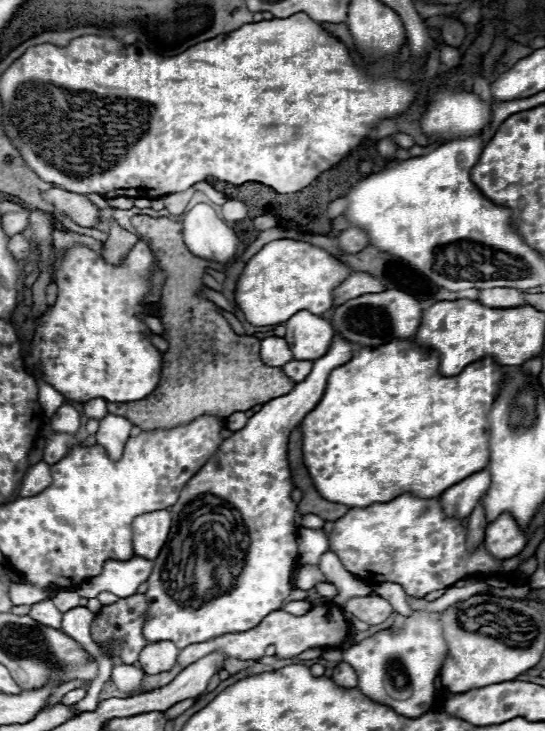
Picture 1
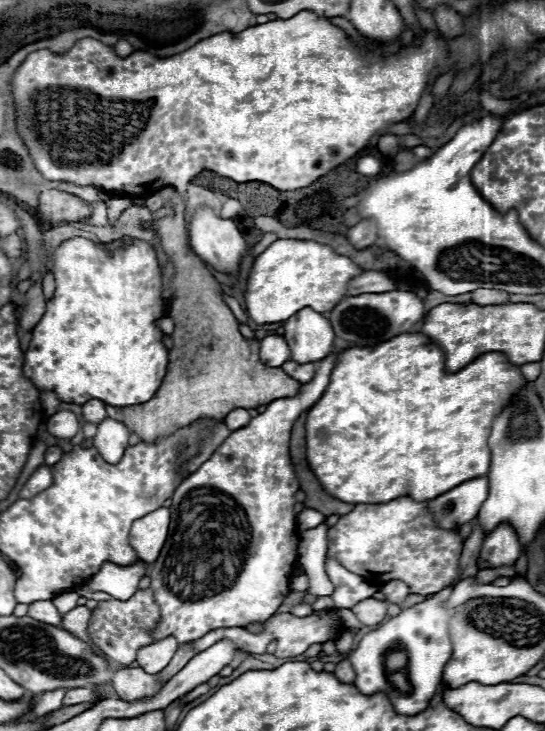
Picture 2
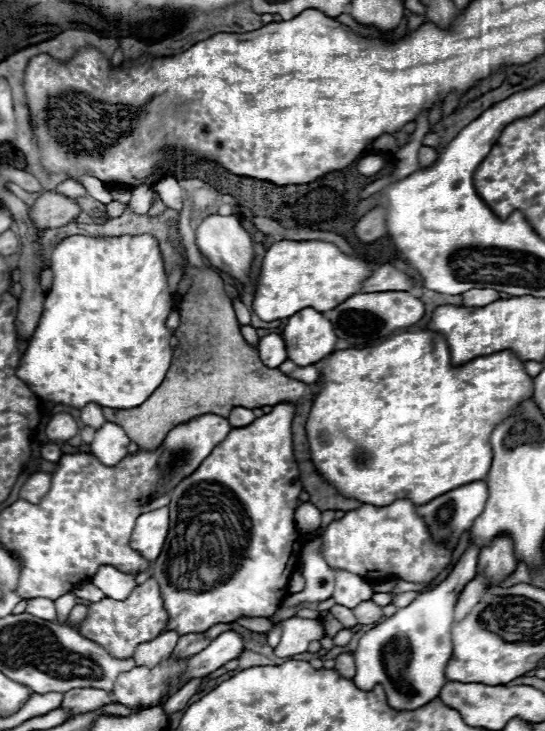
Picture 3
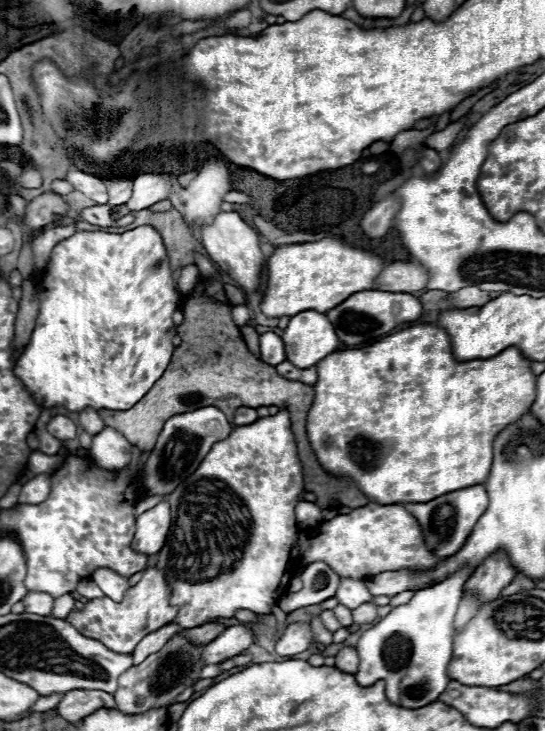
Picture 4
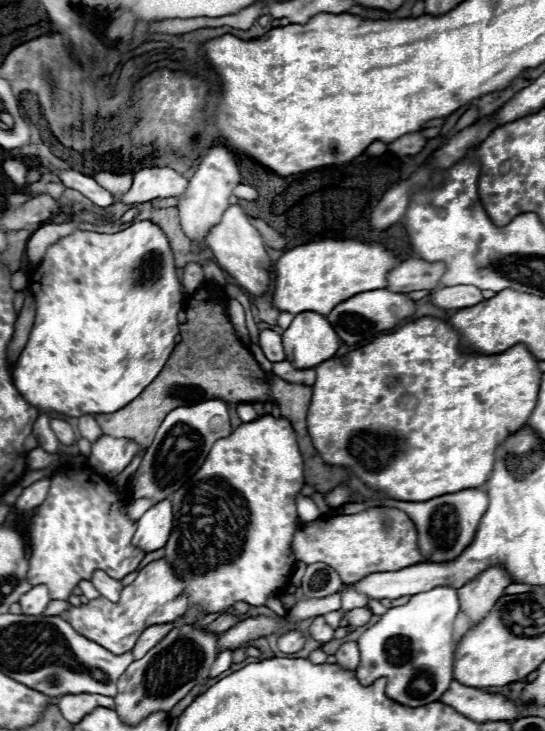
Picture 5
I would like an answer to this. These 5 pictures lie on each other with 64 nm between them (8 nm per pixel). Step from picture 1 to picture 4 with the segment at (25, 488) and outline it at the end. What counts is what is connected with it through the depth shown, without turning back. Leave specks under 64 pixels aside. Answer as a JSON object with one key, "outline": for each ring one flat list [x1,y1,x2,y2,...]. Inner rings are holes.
{"outline":[[38,474,28,484,24,484,18,502,20,504,40,504,48,498,48,494,50,494,50,476]]}

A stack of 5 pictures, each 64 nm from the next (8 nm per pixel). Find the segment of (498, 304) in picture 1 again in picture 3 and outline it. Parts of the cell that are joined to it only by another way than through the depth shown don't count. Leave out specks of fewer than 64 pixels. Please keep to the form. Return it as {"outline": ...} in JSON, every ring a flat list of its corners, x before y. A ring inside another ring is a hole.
{"outline":[[472,288,462,294,462,306,486,306,494,300,498,300,500,294,496,290,486,290,486,288]]}

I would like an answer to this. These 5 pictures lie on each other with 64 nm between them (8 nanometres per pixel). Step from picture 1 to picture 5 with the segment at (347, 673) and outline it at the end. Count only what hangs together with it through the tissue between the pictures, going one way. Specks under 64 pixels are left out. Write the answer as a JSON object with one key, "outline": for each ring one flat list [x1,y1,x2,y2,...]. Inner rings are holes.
{"outline":[[344,642,334,656,336,656,338,664,348,668,348,670,356,670,356,666,360,662,360,652,358,652,356,642]]}

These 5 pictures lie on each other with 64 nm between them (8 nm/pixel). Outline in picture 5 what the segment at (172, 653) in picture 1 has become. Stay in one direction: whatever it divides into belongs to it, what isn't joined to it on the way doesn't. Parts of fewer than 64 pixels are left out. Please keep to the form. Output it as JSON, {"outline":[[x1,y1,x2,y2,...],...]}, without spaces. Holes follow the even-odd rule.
{"outline":[[170,622,170,624,154,624,154,626,148,626,148,628,140,634,136,646,132,648,134,658,138,660,138,656,144,656,154,644,158,644,158,640,162,640,162,636,166,636,166,632,170,632,170,628,174,628,174,622]]}

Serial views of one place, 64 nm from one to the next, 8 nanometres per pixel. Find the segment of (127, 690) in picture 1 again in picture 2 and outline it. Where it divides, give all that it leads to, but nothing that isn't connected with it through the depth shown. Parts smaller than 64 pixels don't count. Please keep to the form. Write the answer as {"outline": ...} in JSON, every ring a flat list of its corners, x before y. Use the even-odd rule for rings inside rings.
{"outline":[[122,668,114,674,112,686,120,700,134,702,158,694,164,682,158,680,158,674,148,674,142,668]]}

